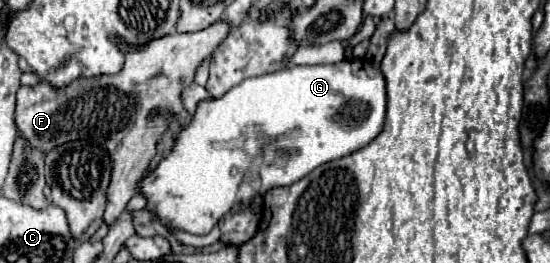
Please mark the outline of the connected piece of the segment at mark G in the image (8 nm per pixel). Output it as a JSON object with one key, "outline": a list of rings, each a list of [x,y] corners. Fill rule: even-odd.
{"outline":[[[351,59],[351,61],[341,61],[341,63],[335,63],[335,65],[305,65],[305,67],[301,67],[301,65],[289,65],[289,67],[281,69],[281,71],[275,71],[275,73],[267,73],[267,75],[259,75],[259,77],[245,79],[245,81],[241,81],[237,87],[233,87],[231,91],[227,91],[223,97],[219,97],[219,99],[207,99],[207,101],[201,101],[201,103],[197,105],[197,111],[195,111],[195,115],[191,117],[191,121],[177,133],[175,145],[173,145],[173,149],[169,151],[169,155],[159,163],[159,167],[157,167],[151,175],[145,175],[145,179],[141,181],[141,193],[149,199],[147,209],[153,211],[153,213],[159,217],[159,221],[161,221],[163,225],[171,225],[171,227],[175,227],[175,229],[183,229],[183,231],[189,231],[189,233],[205,235],[205,233],[209,233],[209,231],[219,223],[219,219],[221,219],[223,215],[227,215],[227,213],[231,211],[233,205],[237,205],[237,203],[241,203],[241,201],[247,201],[247,199],[251,199],[251,197],[255,197],[255,195],[263,195],[263,193],[267,193],[267,189],[271,189],[271,187],[277,187],[277,185],[291,185],[293,181],[299,181],[301,177],[305,177],[307,173],[311,173],[315,167],[319,167],[319,165],[323,165],[323,163],[329,163],[329,161],[333,161],[333,159],[341,159],[341,157],[345,157],[345,155],[351,155],[353,151],[365,147],[369,141],[373,141],[373,139],[377,137],[377,133],[381,133],[383,121],[385,121],[385,107],[387,107],[385,77],[383,77],[383,73],[381,73],[377,67],[373,67],[373,63],[367,61],[367,59]],[[295,129],[301,129],[301,131],[307,131],[307,133],[311,131],[313,135],[317,135],[317,143],[315,143],[317,149],[313,151],[313,155],[307,155],[305,161],[301,159],[301,165],[299,165],[299,167],[297,167],[297,161],[287,161],[287,165],[279,165],[279,167],[273,163],[273,167],[271,167],[271,159],[265,159],[265,147],[267,147],[269,143],[273,143],[273,141],[279,141],[285,133],[295,131]],[[261,161],[267,161],[267,167],[271,167],[271,169],[269,169],[269,171],[261,171],[261,169],[259,169],[259,163],[261,163]],[[243,167],[253,167],[253,183],[251,183],[251,175],[249,175]]]}

